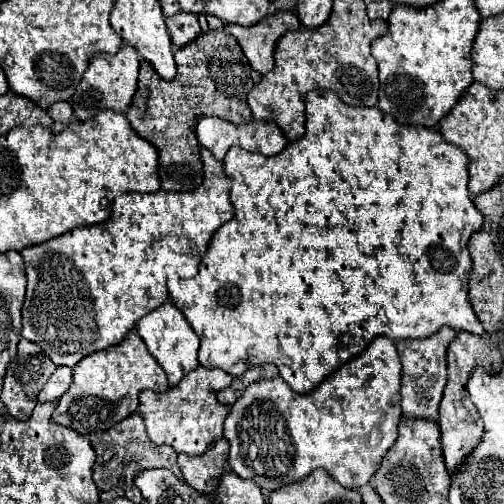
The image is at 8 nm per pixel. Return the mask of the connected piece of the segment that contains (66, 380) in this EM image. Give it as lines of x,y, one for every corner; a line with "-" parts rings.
58,366
56,372
50,376
46,382
46,388
38,394
38,402
48,402
48,400
60,400
60,396
68,390
72,384
72,368
68,366

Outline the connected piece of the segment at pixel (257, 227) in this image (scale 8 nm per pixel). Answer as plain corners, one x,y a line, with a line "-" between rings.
312,90
306,94
306,132
298,142
286,144
278,156
262,156
242,148
230,148
224,162
224,172
230,180
230,200
234,218
222,224
200,262
198,274
194,278
172,278
168,280
168,292
176,308
182,310
194,332
200,336
198,360
206,368
220,368
230,376
242,376
248,368
260,364
276,364
282,380
298,394
310,392
324,378
328,378
346,360
360,356
366,344
376,336
388,336
396,340
404,338
428,338
440,330
440,326
450,326
454,330
466,330
472,334
482,334
484,328
468,302
468,274
470,274
470,254
468,240
472,232
482,228
482,214
476,210
468,194
468,156
462,148
446,142
442,134
434,128
400,124
394,116
372,106
348,106
332,90

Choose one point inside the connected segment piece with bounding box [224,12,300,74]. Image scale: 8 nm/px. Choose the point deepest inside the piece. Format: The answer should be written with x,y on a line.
257,42

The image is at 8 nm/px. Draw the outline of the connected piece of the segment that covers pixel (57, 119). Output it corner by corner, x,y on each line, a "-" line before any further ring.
54,102
50,108
48,108
48,114
52,116
52,120
54,120
54,124
52,124
52,130
54,132
60,132
60,130
64,130
68,124
70,124
70,120
72,120
72,106
70,106
70,102

